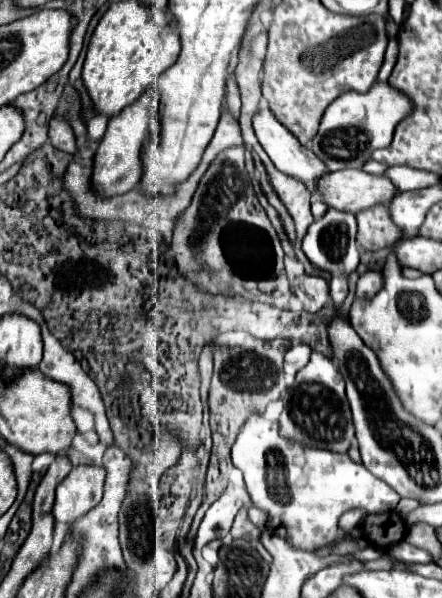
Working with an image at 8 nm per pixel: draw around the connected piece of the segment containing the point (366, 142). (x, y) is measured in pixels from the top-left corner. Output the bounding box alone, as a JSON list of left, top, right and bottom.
[311,82,413,172]

